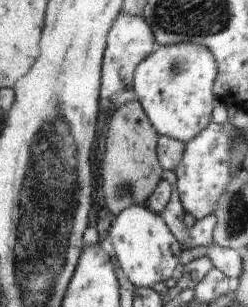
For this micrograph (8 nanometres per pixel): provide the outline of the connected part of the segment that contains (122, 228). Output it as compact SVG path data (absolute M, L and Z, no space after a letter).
M130 206L113 220L109 232L114 257L135 288L153 288L156 283L169 280L179 263L181 247L162 215L151 212L146 206Z

